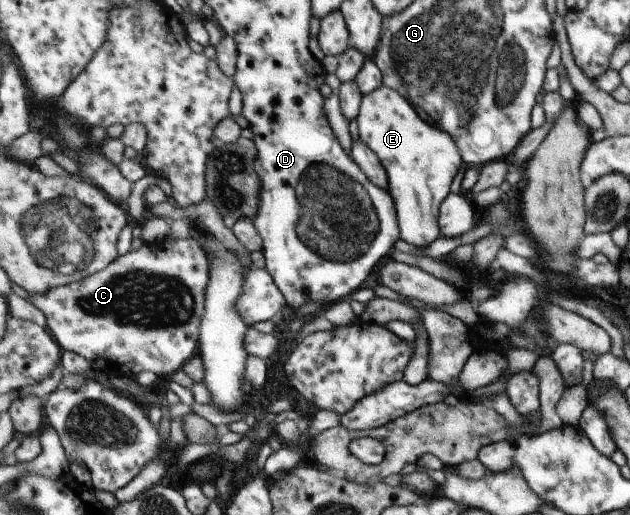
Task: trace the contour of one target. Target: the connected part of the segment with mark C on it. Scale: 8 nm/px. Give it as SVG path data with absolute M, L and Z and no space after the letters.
M192 234L186 239L166 237L163 241L144 242L140 248L116 258L105 270L46 293L29 295L29 301L44 312L48 329L63 351L85 357L93 371L108 374L111 367L128 369L133 377L142 371L152 371L166 381L200 349L209 283L210 259Z

